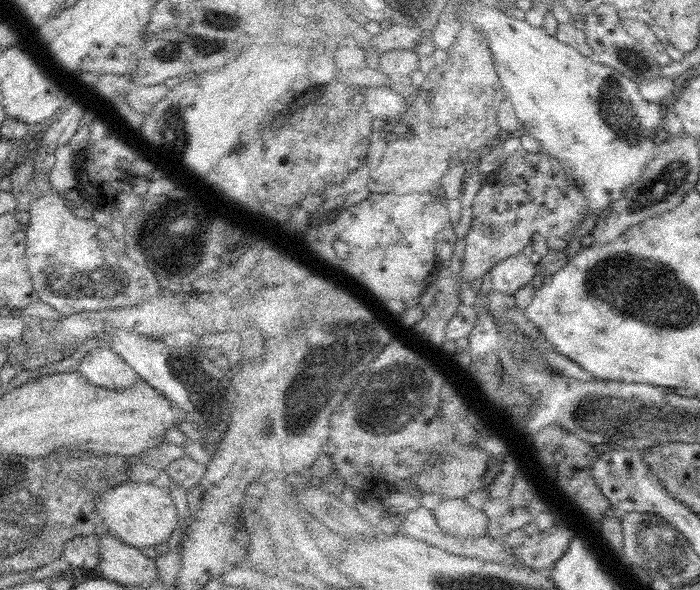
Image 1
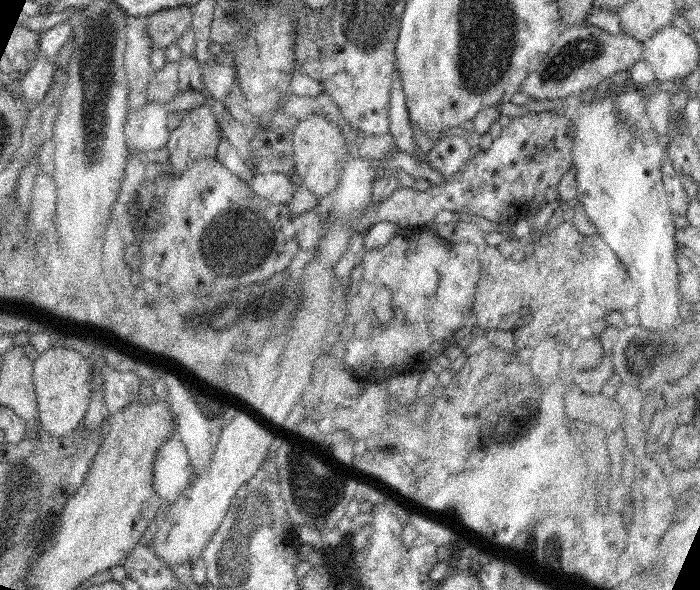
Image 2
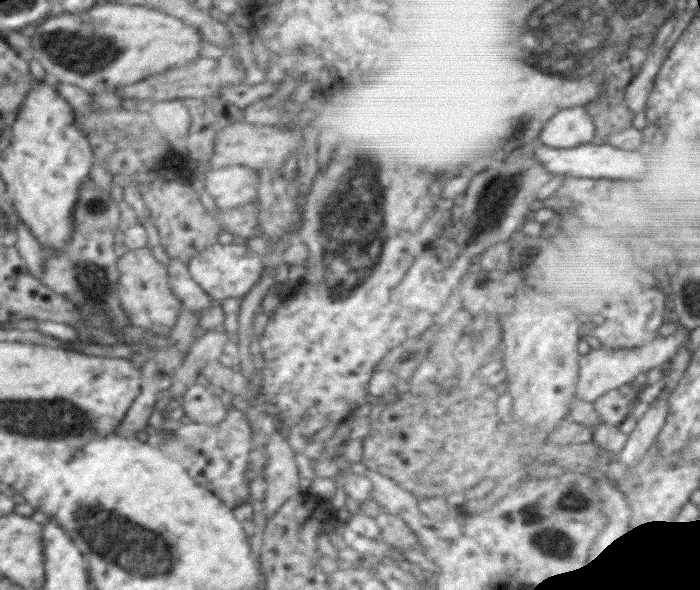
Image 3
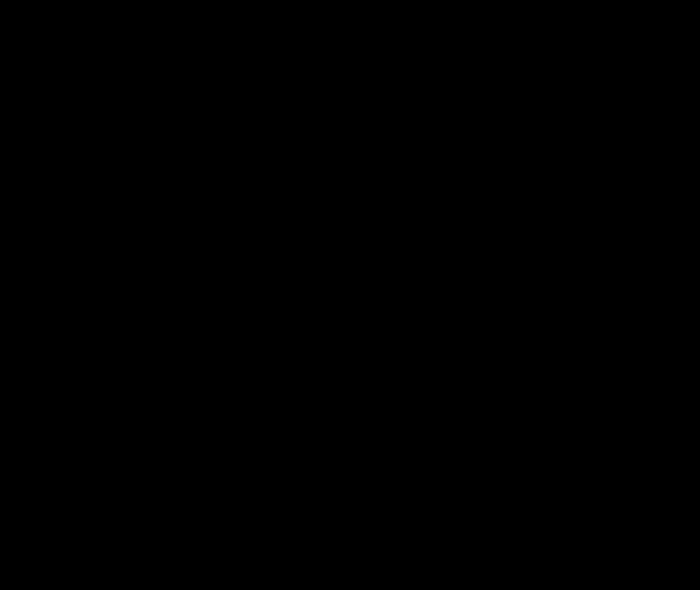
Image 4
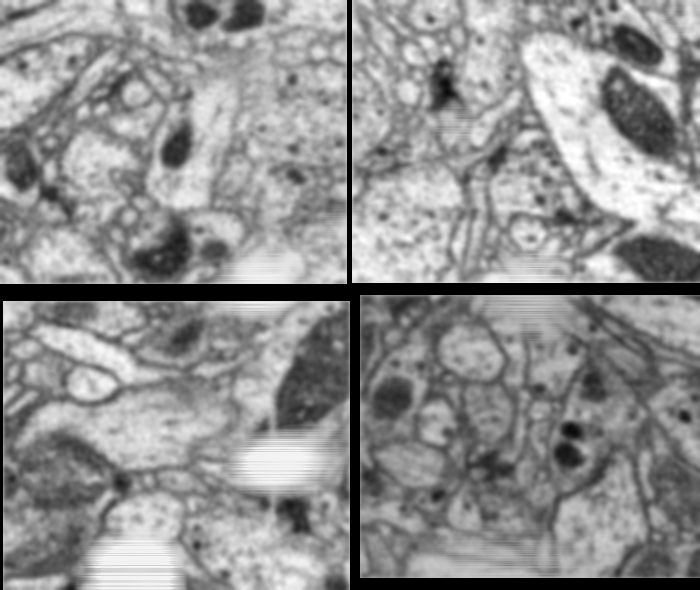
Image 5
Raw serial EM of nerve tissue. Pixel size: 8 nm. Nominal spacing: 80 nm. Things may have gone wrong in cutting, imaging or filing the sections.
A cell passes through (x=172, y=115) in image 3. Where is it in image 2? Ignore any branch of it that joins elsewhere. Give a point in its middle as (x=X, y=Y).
(x=147, y=127)

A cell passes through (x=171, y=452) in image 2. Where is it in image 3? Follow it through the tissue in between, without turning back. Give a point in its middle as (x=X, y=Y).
(x=573, y=127)

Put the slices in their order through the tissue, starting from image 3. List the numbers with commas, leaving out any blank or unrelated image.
3, 5, 1, 2

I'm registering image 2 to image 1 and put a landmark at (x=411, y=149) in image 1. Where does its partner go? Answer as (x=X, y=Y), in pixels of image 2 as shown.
(x=516, y=303)

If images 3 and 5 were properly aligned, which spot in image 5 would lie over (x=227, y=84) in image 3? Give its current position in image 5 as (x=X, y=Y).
(x=402, y=523)

